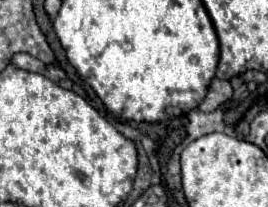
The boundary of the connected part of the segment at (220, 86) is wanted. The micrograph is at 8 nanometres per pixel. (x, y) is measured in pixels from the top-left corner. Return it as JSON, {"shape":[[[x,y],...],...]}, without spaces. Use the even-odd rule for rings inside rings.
{"shape":[[[213,79],[209,91],[207,91],[207,97],[203,99],[203,103],[199,105],[201,111],[215,111],[221,103],[225,103],[227,99],[233,97],[233,87],[229,81],[223,81],[223,79]]]}

